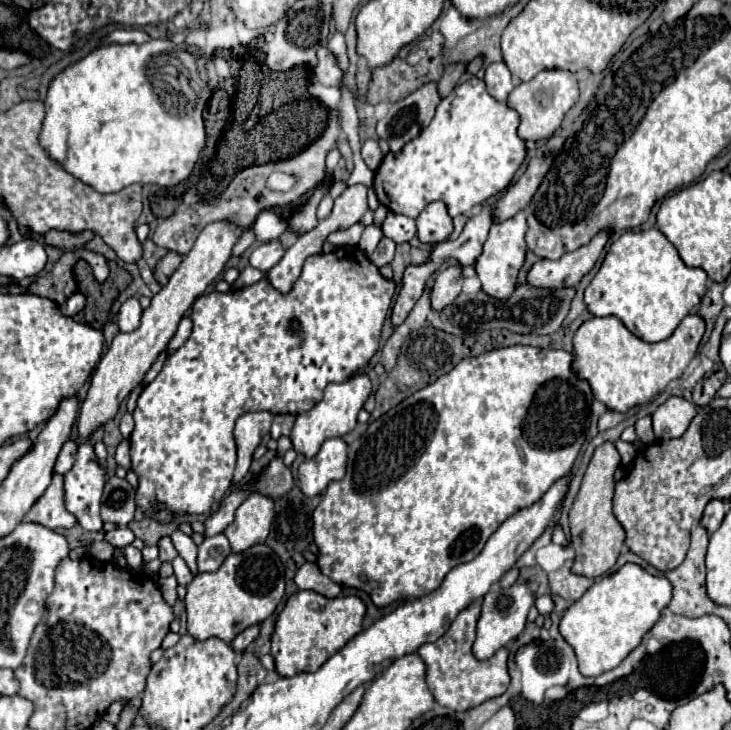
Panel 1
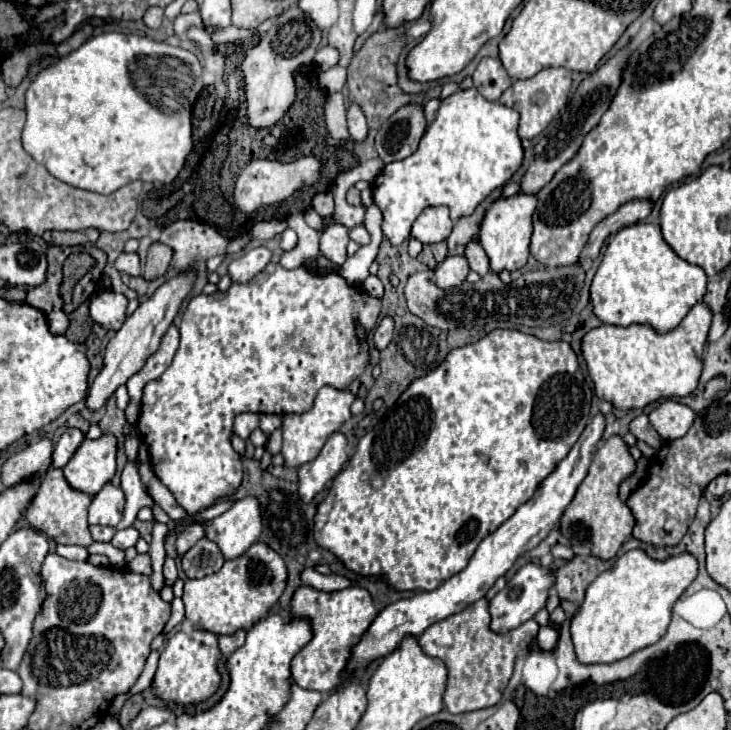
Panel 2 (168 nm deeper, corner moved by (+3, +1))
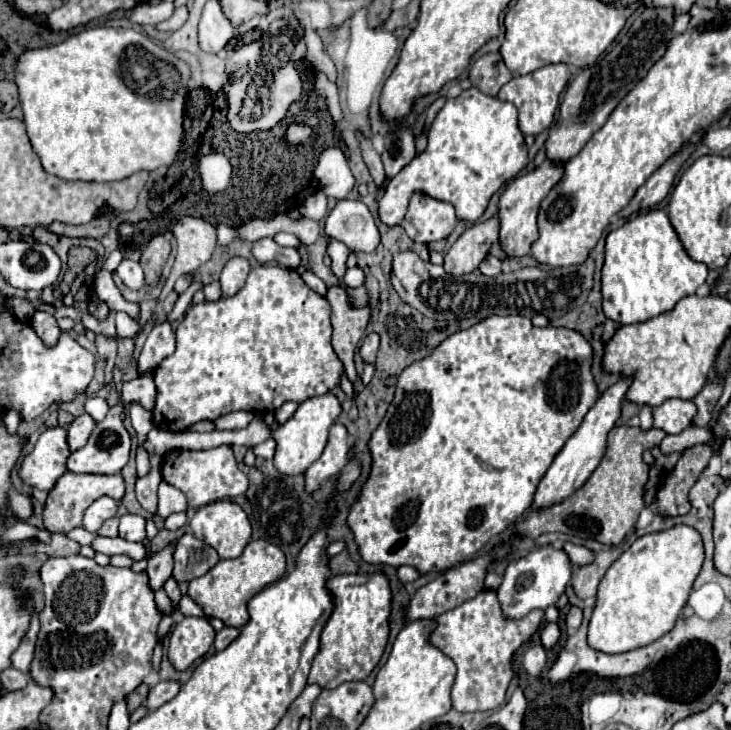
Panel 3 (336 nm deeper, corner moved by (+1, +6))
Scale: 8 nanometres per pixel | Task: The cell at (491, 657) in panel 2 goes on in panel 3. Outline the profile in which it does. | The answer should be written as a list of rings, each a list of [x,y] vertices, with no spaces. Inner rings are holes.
[[[483,589],[477,597],[461,603],[459,607],[437,617],[437,629],[431,635],[431,643],[449,655],[457,665],[455,685],[451,689],[453,709],[457,711],[491,711],[503,705],[509,681],[513,679],[511,659],[513,653],[531,639],[539,629],[545,615],[541,609],[533,609],[521,619],[509,619],[503,615],[493,589]],[[475,691],[479,701],[471,695]]]

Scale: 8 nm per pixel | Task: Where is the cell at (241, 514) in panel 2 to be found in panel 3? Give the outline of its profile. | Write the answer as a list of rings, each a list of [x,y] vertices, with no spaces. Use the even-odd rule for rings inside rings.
[[[213,501],[199,507],[189,527],[193,535],[211,545],[221,559],[239,557],[251,539],[247,515],[233,501]]]

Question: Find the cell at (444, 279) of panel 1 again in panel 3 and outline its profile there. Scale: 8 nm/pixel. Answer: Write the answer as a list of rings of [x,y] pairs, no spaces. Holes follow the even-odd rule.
[[[499,217],[475,223],[447,251],[443,267],[451,275],[465,275],[479,267],[493,243],[499,241]]]

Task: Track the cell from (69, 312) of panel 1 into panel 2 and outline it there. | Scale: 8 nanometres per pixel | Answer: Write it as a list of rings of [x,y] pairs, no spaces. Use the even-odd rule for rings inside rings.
[[[61,308],[49,312],[47,314],[47,322],[49,322],[49,330],[53,334],[63,334],[67,330],[67,326],[69,326],[69,318],[67,318],[67,314]]]

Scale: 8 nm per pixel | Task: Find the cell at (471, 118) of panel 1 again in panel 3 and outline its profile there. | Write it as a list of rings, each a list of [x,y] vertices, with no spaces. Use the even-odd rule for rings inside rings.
[[[471,87],[463,91],[455,99],[447,99],[443,109],[437,113],[431,129],[429,129],[429,145],[417,155],[403,171],[393,177],[379,199],[379,217],[387,225],[401,225],[403,213],[407,211],[407,201],[411,193],[423,191],[433,199],[451,203],[455,207],[457,219],[477,221],[489,205],[489,199],[495,191],[499,191],[507,181],[515,179],[517,173],[527,165],[527,145],[523,141],[523,133],[517,127],[517,109],[509,101],[499,101],[497,97],[489,97],[479,89]]]

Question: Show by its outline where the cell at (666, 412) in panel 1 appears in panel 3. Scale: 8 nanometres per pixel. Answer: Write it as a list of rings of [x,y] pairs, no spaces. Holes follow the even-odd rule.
[[[667,399],[659,407],[653,409],[653,427],[675,435],[687,429],[697,413],[697,407],[693,401],[685,399]]]

